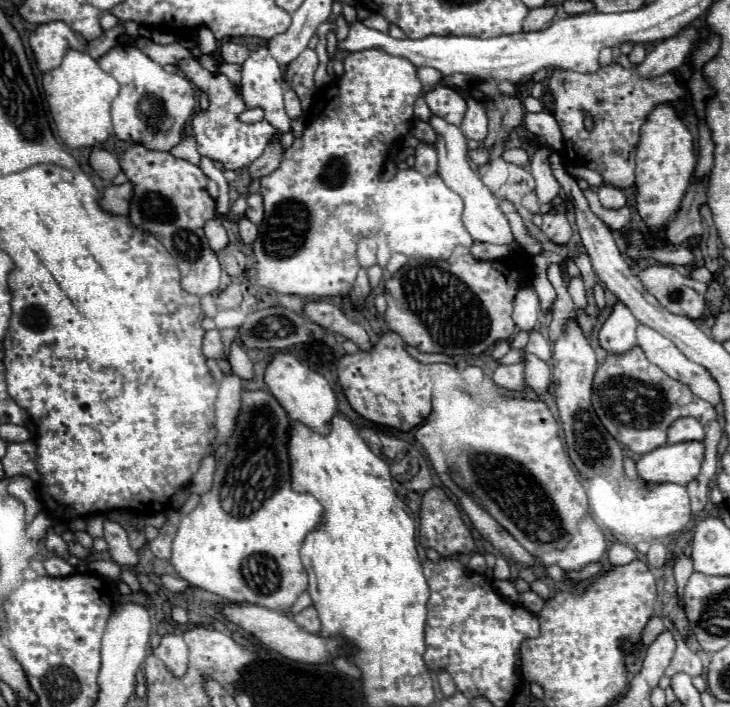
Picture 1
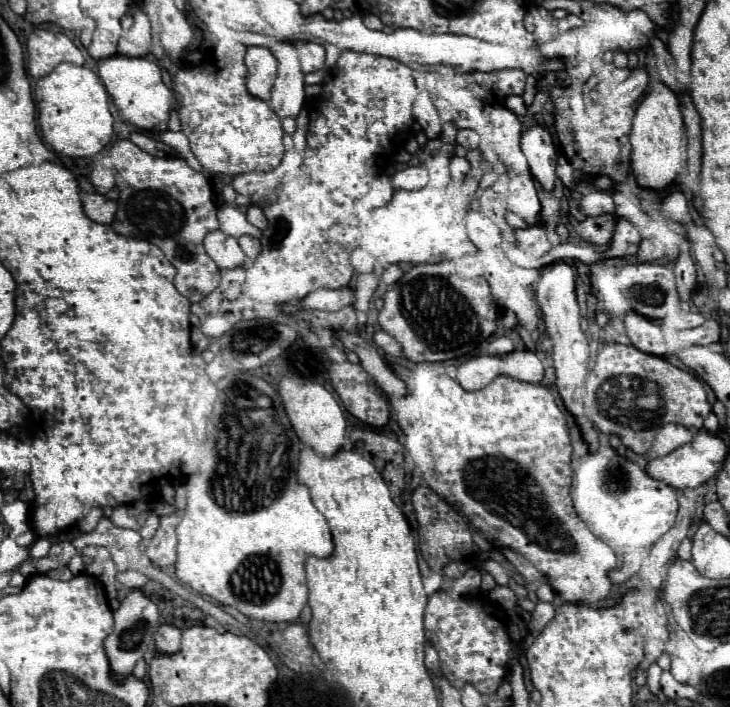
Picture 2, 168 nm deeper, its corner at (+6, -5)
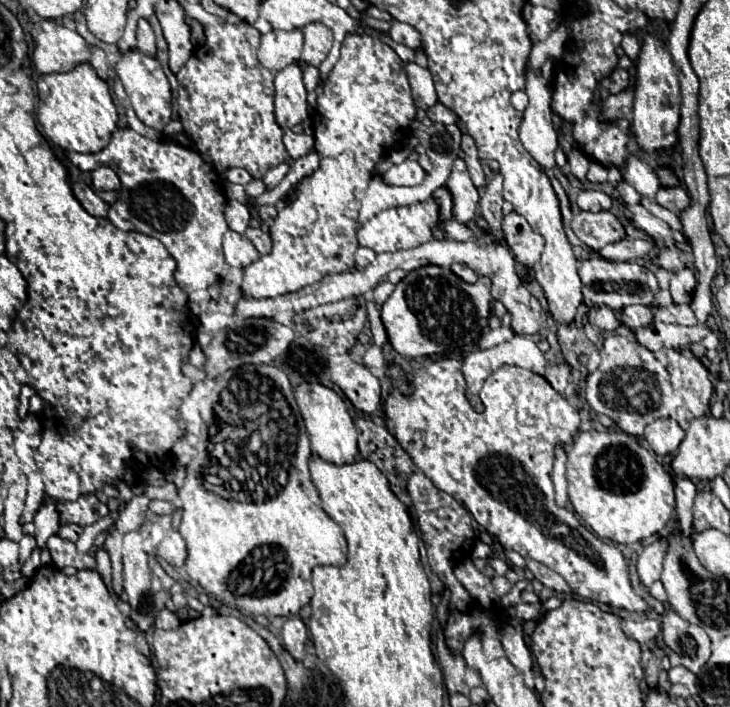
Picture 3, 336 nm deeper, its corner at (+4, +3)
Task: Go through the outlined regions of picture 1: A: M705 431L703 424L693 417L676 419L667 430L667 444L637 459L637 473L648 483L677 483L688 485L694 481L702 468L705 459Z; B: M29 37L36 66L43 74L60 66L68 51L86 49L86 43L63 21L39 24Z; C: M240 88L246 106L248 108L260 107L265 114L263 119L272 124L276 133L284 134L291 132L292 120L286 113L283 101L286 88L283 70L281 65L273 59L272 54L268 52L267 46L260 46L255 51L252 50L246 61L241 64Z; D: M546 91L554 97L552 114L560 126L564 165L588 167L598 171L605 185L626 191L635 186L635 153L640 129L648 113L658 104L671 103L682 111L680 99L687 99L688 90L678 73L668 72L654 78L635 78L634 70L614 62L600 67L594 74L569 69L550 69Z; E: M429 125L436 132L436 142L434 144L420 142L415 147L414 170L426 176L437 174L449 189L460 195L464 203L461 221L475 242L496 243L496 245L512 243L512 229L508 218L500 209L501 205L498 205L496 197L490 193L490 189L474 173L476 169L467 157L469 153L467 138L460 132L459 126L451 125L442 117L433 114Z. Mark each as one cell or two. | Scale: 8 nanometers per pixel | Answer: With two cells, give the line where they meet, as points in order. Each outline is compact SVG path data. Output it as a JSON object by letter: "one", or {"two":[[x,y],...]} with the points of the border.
{"A":{"two":[[702,441],[685,440],[667,444]]},"B":"one","C":"one","D":"one","E":{"two":[[433,144],[436,152],[437,173]]}}

